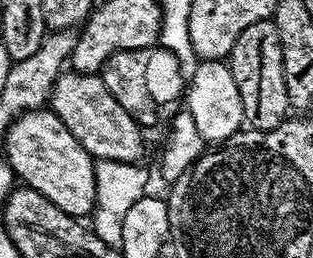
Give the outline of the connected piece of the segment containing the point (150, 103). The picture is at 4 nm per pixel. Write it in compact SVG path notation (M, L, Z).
M159 45L145 50L120 50L104 61L102 77L106 88L110 88L110 96L144 128L154 125L159 118L171 119L178 110L176 101L186 94L186 81L179 71L178 60Z

